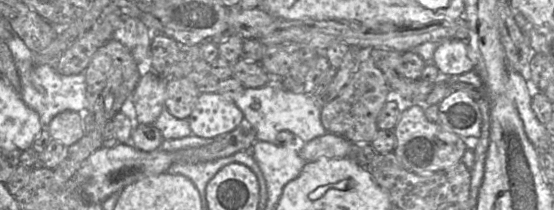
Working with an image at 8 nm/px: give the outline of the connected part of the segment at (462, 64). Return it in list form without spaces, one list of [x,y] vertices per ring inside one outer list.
[[[448,39],[438,42],[433,63],[440,73],[458,75],[473,69],[468,56],[466,41]]]

